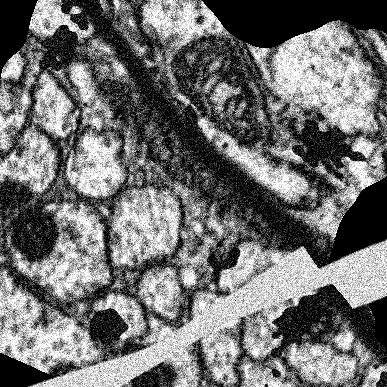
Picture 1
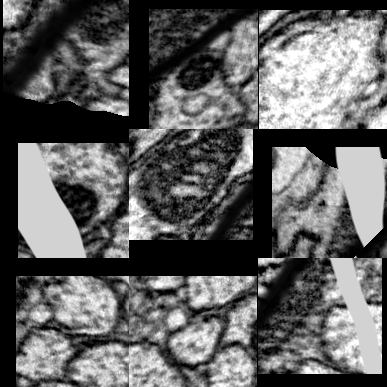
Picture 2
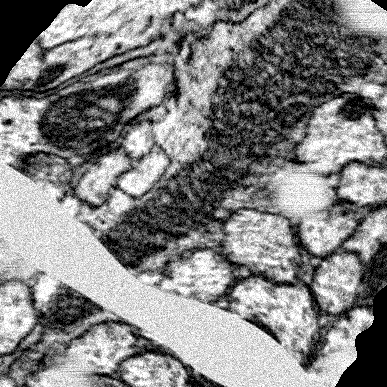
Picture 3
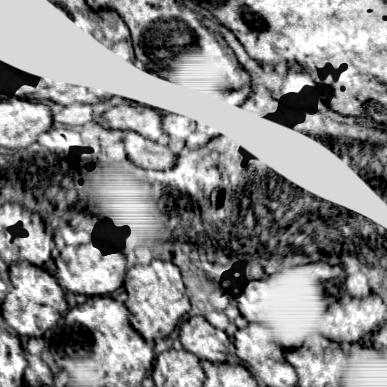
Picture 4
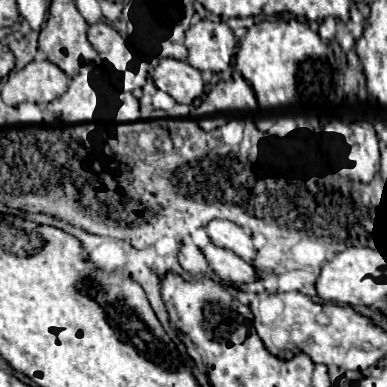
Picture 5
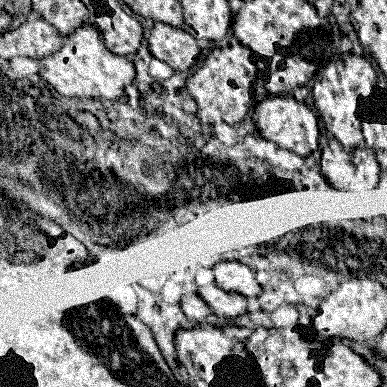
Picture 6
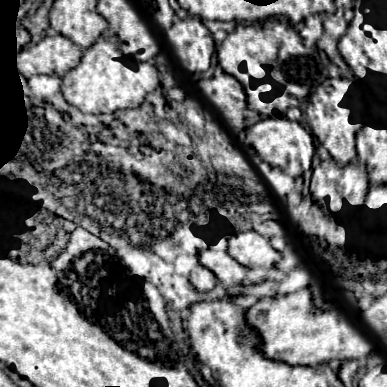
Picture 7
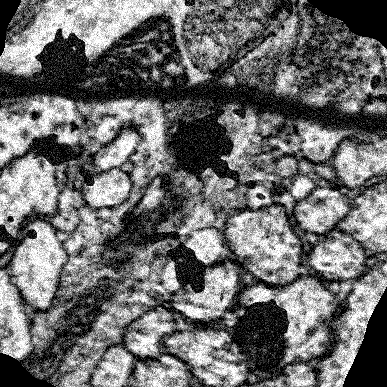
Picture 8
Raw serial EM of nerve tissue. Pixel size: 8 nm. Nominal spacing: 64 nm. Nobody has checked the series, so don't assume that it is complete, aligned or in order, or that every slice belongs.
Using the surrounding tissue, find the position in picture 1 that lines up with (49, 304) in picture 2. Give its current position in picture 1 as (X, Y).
(98, 136)

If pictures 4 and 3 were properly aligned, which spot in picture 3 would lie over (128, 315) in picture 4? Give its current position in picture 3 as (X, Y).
(264, 281)

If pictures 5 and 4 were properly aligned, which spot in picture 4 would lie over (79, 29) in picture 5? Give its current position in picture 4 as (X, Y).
(307, 380)

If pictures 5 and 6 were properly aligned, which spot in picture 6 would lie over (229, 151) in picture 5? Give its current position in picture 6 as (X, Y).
(226, 151)

